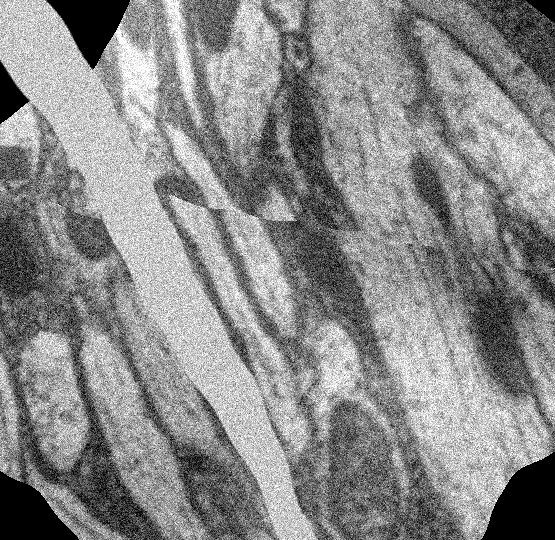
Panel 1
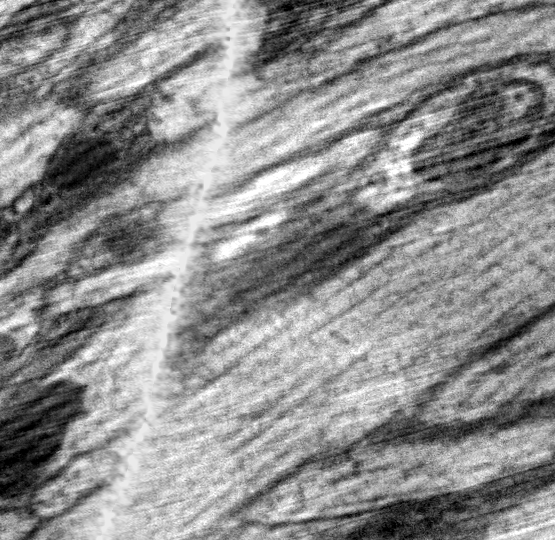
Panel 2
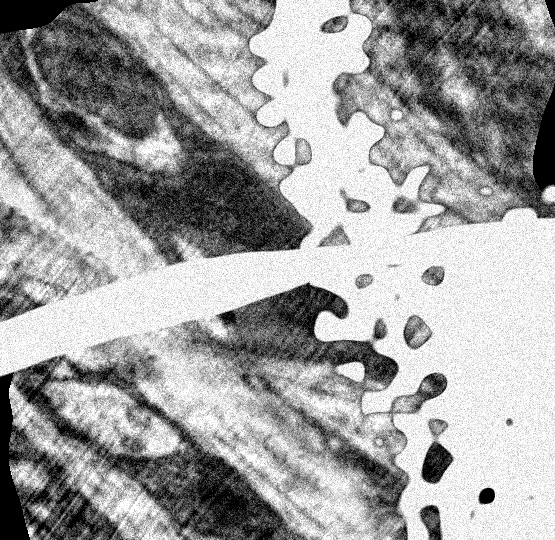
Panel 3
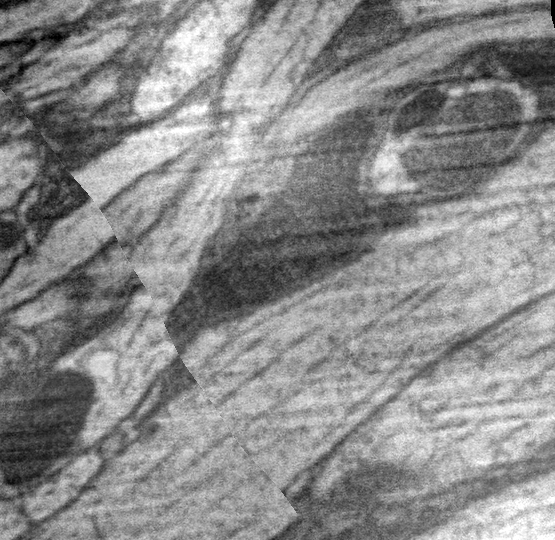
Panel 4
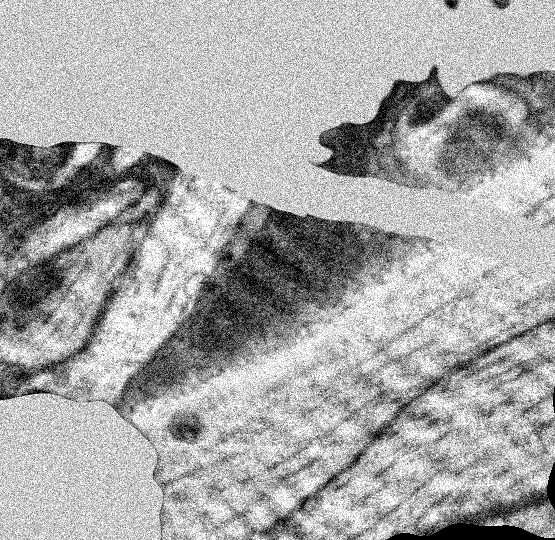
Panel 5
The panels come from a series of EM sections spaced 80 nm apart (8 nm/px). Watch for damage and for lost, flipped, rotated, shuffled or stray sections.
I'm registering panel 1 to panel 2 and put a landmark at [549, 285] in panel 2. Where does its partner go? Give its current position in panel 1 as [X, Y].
[509, 398]

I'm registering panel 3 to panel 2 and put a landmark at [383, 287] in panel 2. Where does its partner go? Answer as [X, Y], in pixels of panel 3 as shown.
[269, 138]

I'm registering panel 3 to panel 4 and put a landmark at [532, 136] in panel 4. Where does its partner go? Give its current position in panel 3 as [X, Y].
[78, 12]

